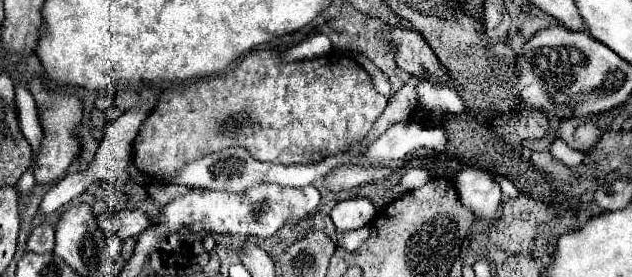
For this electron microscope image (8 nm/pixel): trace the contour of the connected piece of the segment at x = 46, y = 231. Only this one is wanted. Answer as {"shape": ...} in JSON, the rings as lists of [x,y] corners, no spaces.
{"shape":[[[42,222],[30,232],[26,240],[26,250],[34,254],[44,254],[52,252],[52,248],[54,248],[54,226]]]}

